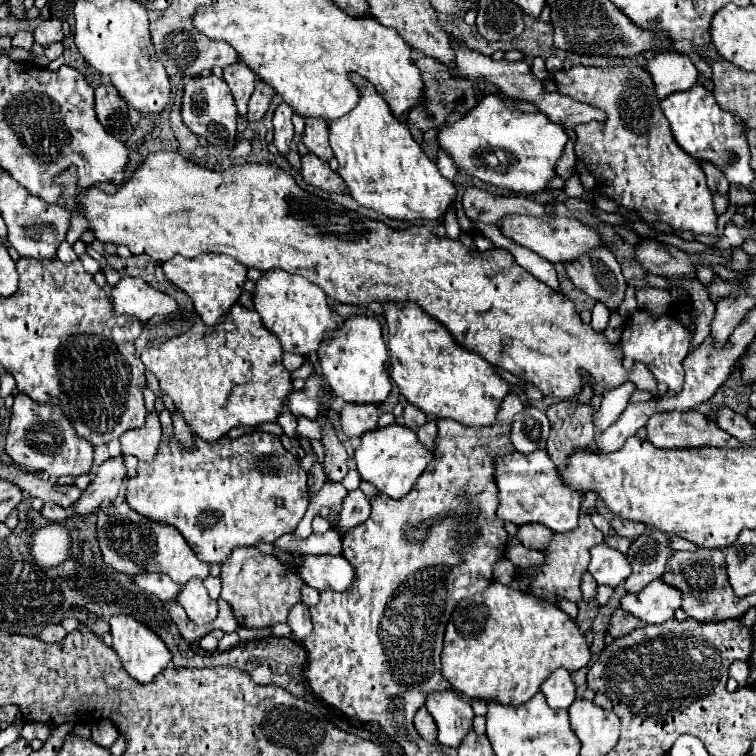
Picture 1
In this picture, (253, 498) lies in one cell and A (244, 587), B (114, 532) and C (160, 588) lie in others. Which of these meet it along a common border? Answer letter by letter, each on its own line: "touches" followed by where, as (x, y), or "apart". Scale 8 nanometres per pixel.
A: touches (233, 550)
B: touches (171, 526)
C: apart

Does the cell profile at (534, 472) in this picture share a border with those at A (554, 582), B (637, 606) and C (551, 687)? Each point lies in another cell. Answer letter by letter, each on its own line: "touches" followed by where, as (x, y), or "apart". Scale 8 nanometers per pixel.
A: touches (576, 526)
B: apart
C: apart

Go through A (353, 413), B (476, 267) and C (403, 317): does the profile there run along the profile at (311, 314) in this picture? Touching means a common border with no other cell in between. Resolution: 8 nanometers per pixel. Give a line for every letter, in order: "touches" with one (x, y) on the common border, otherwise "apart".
A: apart
B: touches (302, 277)
C: apart

